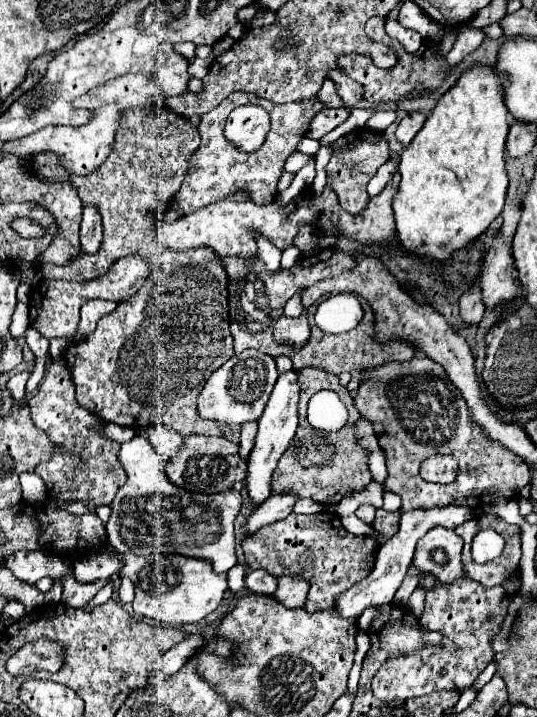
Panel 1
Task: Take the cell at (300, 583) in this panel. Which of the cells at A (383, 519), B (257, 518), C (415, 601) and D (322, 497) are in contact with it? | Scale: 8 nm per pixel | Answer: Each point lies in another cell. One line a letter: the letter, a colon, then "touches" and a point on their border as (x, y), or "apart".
A: apart
B: apart
C: apart
D: apart

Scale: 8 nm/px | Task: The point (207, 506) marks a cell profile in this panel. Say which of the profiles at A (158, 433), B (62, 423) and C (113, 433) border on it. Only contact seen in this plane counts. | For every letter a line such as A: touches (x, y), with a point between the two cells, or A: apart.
A: touches (152, 447)
B: touches (125, 474)
C: touches (128, 440)

